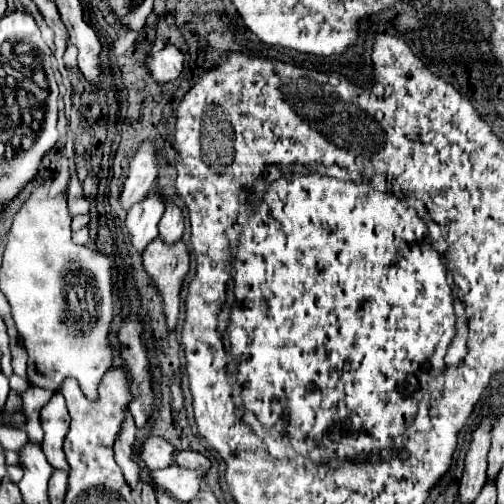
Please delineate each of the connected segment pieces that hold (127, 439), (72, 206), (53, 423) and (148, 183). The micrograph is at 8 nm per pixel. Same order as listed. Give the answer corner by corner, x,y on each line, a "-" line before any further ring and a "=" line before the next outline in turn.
129,415
129,419
125,419
123,429
115,443
115,461
123,469
123,475
133,491
137,491
137,487
139,487
139,463
135,459
135,433
137,433
135,421
=
75,171
71,173
71,183
69,183
69,211
71,211
71,215
89,211
89,199
87,199
=
55,393
47,405
43,405
41,409
41,427
45,431
45,439
43,439
43,453
47,457
47,461
61,471
69,471
65,453
63,453
63,441
65,435
69,431
69,411
65,407
65,397
61,393
=
153,141
141,143
135,157
129,163
129,177
121,193
121,205
129,209
133,203
141,201
157,179
157,147

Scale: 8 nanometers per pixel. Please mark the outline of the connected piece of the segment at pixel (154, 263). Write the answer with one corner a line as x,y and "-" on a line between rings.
161,237
153,239
153,243
149,243
149,247
145,247
143,251
143,263
157,289
161,291
167,325
169,329
173,329
179,315
181,285
189,271
187,245
183,241
169,245

